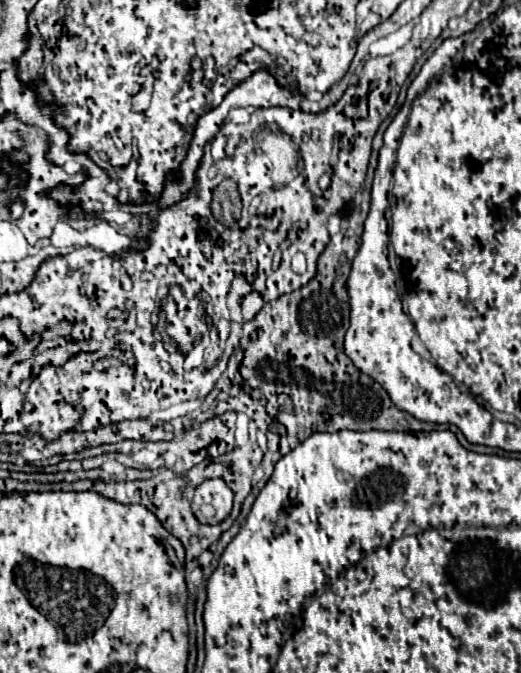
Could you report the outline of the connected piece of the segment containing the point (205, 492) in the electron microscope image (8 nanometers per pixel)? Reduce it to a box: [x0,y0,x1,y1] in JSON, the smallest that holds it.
[192,480,232,524]

